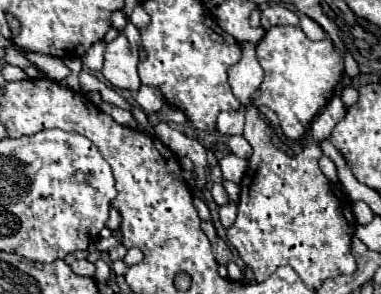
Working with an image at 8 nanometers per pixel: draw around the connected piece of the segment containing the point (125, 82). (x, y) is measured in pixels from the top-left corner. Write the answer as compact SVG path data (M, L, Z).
M119 34L113 42L107 44L105 66L101 72L115 88L137 90L141 86L141 80L137 76L137 62L137 48L131 46L123 34Z

